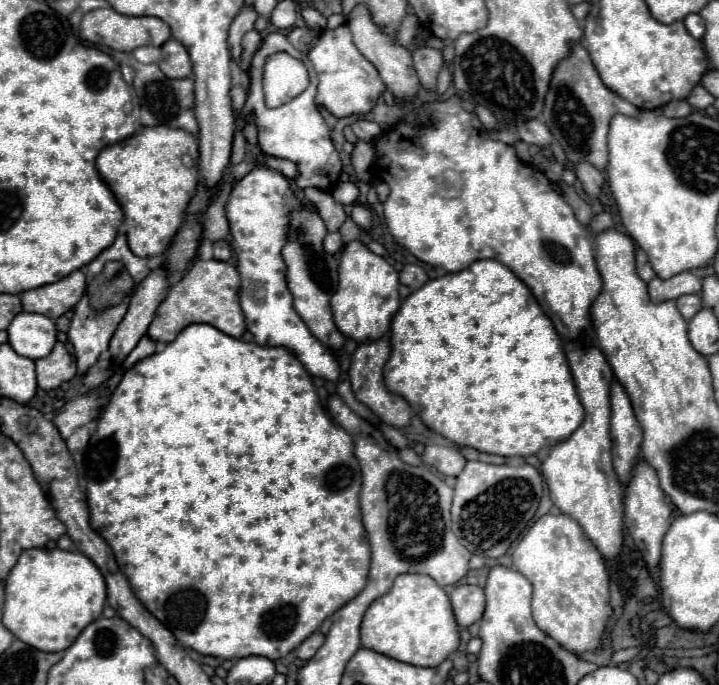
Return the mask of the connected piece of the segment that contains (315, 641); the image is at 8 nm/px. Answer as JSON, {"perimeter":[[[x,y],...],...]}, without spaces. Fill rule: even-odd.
{"perimeter":[[[318,631],[318,633],[314,633],[314,635],[310,635],[304,643],[300,643],[300,647],[298,647],[298,657],[302,659],[302,661],[308,661],[320,647],[322,647],[322,643],[324,643],[324,635]]]}

